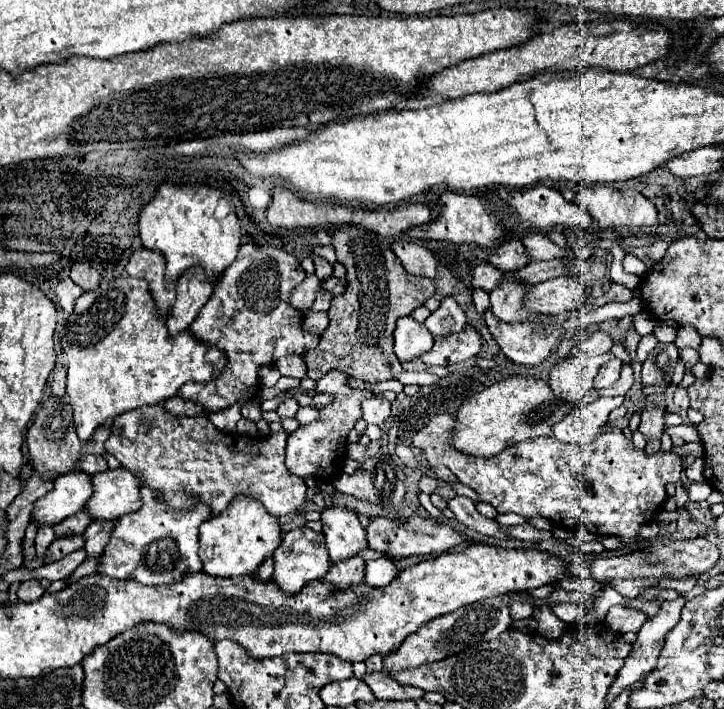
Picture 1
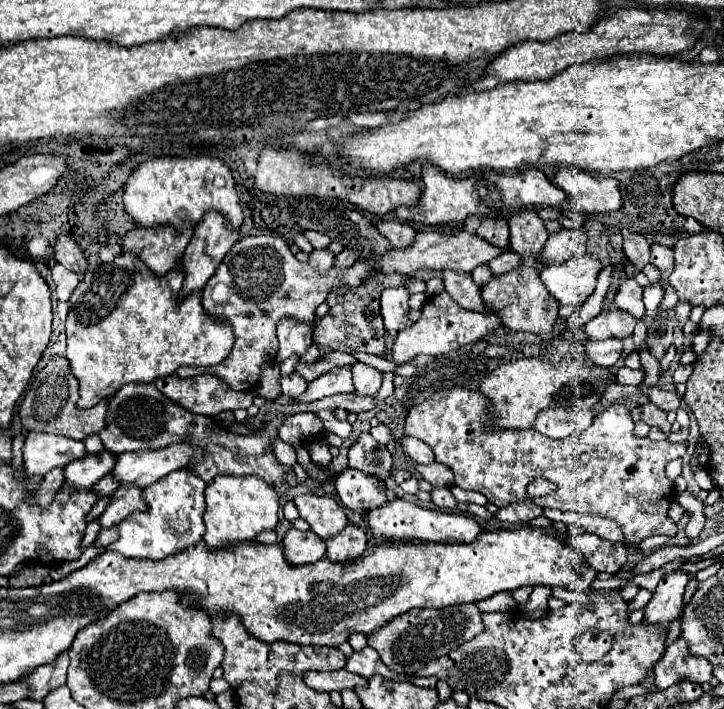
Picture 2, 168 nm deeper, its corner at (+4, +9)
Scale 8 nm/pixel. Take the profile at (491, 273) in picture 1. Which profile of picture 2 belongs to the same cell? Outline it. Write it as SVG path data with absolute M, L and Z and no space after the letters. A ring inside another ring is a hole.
M506 250L500 256L496 256L494 260L490 260L486 266L490 268L492 274L504 274L504 272L510 272L512 268L516 268L518 264L520 264L520 256L516 256L516 252L512 252L512 250Z

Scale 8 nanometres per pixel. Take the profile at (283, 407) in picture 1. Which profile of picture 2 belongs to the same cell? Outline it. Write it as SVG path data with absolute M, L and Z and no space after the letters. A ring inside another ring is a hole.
M290 374L286 378L282 378L282 394L284 396L290 396L290 398L298 398L306 388L308 388L308 382L300 376L300 374Z

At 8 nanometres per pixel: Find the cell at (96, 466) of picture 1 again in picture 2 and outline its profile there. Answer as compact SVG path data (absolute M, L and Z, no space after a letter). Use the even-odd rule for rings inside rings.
M28 432L22 454L24 454L26 476L44 478L52 468L66 466L74 460L84 458L86 448L84 448L84 442L80 442L80 440L54 436L54 434Z

